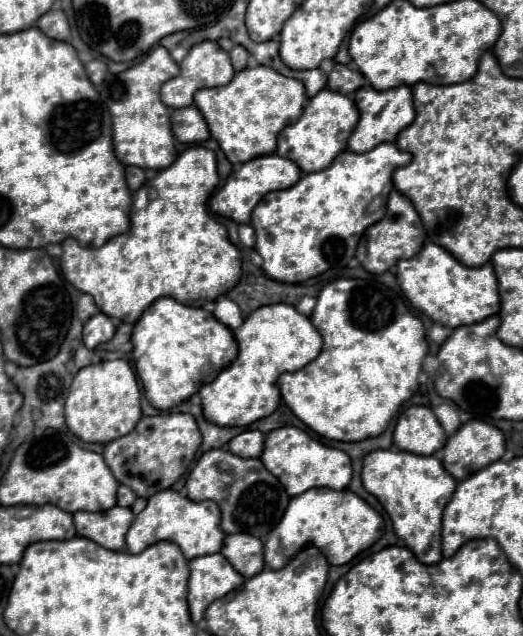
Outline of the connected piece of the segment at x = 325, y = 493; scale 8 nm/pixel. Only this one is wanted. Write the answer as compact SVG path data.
M311 488L295 498L291 498L279 526L271 530L265 540L265 566L269 570L279 570L291 560L299 550L307 546L317 546L329 564L341 566L359 556L365 548L373 546L383 536L383 518L351 490L331 490L331 488Z

